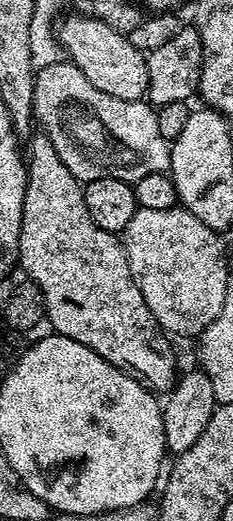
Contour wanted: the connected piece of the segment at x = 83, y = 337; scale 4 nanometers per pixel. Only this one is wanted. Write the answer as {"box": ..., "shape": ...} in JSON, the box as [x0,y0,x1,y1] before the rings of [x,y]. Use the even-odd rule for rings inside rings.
{"box":[18,133,177,393],"shape":[[[35,133],[35,134],[32,134],[32,136],[31,136],[31,138],[30,138],[30,140],[29,140],[29,146],[31,146],[31,155],[30,155],[30,151],[29,151],[29,162],[28,162],[28,163],[27,163],[27,188],[26,188],[26,189],[25,189],[25,201],[24,201],[24,202],[23,202],[23,228],[22,228],[22,229],[21,229],[21,233],[20,233],[20,234],[19,234],[19,261],[18,261],[18,266],[19,266],[19,267],[20,267],[20,268],[22,268],[22,267],[24,267],[24,269],[25,269],[25,270],[27,270],[27,275],[26,275],[26,278],[27,278],[27,279],[28,279],[28,280],[30,280],[30,282],[33,282],[33,283],[35,283],[35,284],[36,284],[36,285],[37,285],[37,286],[39,286],[39,288],[40,288],[40,289],[41,289],[41,293],[42,293],[42,294],[43,294],[43,306],[44,306],[44,308],[45,308],[45,319],[46,319],[46,322],[47,322],[47,323],[48,323],[48,324],[49,324],[49,323],[50,323],[50,322],[51,322],[51,327],[50,327],[50,330],[51,330],[51,331],[52,331],[52,332],[54,332],[54,334],[57,334],[57,335],[64,335],[64,336],[65,336],[65,337],[69,337],[69,338],[70,338],[70,339],[72,339],[72,340],[73,340],[73,341],[81,341],[81,345],[85,345],[85,346],[86,346],[86,347],[88,347],[88,348],[89,348],[89,349],[93,349],[93,353],[97,353],[97,354],[98,354],[98,355],[100,355],[100,356],[101,356],[101,357],[105,357],[105,361],[109,361],[109,362],[110,362],[110,363],[111,363],[111,364],[113,364],[113,366],[114,366],[114,367],[116,367],[116,366],[117,366],[117,364],[118,364],[118,363],[123,363],[123,361],[125,361],[125,363],[131,363],[131,365],[139,365],[139,369],[143,369],[143,373],[145,373],[145,375],[147,375],[147,377],[149,377],[149,379],[151,379],[151,381],[153,381],[153,383],[155,383],[155,385],[159,385],[159,393],[167,393],[167,392],[170,392],[170,390],[171,390],[171,388],[172,388],[172,387],[174,387],[174,386],[175,386],[175,384],[176,384],[176,382],[177,382],[177,367],[169,367],[169,363],[167,363],[167,361],[165,361],[165,359],[157,359],[157,363],[139,363],[139,361],[137,361],[137,357],[139,357],[139,355],[141,355],[141,353],[143,353],[143,355],[145,355],[145,351],[147,351],[147,349],[145,349],[145,343],[147,343],[147,335],[145,335],[145,333],[147,333],[147,331],[149,331],[149,325],[151,325],[151,322],[152,322],[152,321],[154,321],[154,320],[155,320],[155,317],[154,317],[154,315],[153,315],[153,313],[151,313],[151,312],[150,312],[150,309],[149,309],[149,305],[147,305],[147,304],[146,304],[146,301],[145,301],[145,298],[143,298],[143,297],[142,297],[142,293],[141,293],[141,289],[140,289],[140,288],[139,288],[139,287],[138,287],[138,286],[137,286],[137,285],[136,285],[136,284],[135,284],[135,281],[134,281],[134,277],[133,277],[133,273],[132,273],[132,272],[131,272],[131,271],[130,271],[130,265],[129,265],[129,261],[128,261],[128,260],[127,260],[127,255],[126,255],[126,249],[125,249],[125,247],[124,247],[124,244],[123,244],[123,243],[122,243],[122,242],[121,242],[121,239],[120,239],[120,236],[119,236],[119,235],[118,235],[118,234],[115,234],[115,233],[112,233],[112,232],[109,232],[109,231],[106,231],[106,230],[105,230],[105,229],[101,229],[101,228],[100,228],[100,227],[99,227],[99,226],[98,226],[98,225],[97,225],[97,221],[93,221],[93,217],[89,217],[89,209],[85,209],[85,197],[84,197],[84,196],[83,196],[83,189],[84,189],[84,184],[83,184],[83,183],[82,183],[82,182],[81,182],[81,180],[79,180],[79,179],[78,179],[78,178],[77,178],[77,177],[73,177],[73,173],[69,173],[69,169],[65,169],[65,161],[61,161],[61,157],[57,157],[57,149],[53,149],[53,141],[49,141],[49,137],[48,137],[48,136],[47,136],[47,135],[45,135],[45,134],[42,134],[42,133]],[[135,325],[137,325],[137,327],[139,327],[139,329],[141,329],[141,333],[143,333],[143,329],[145,329],[145,333],[143,333],[143,335],[141,335],[141,337],[137,337],[137,335],[133,335],[133,329],[135,329]]]}

